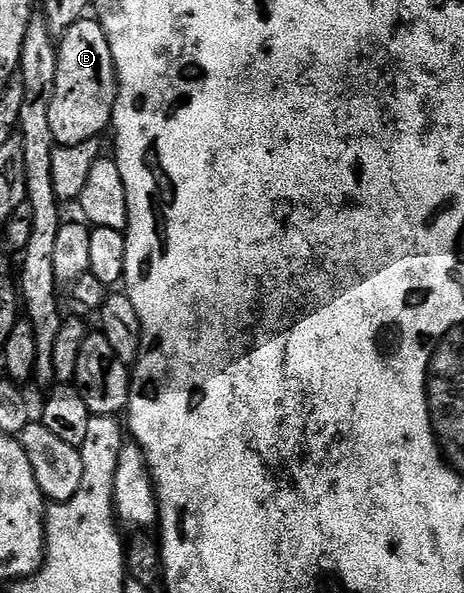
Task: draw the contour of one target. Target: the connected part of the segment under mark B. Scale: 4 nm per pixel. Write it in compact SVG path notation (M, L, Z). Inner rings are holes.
M85 18L74 22L74 26L70 26L70 30L65 32L58 40L58 78L54 78L54 94L50 102L50 130L52 131L52 139L57 145L65 144L66 146L78 146L87 140L94 140L103 137L103 132L109 131L112 122L112 107L116 101L116 67L112 61L110 54L110 42L104 33L104 27L100 25L99 19Z

